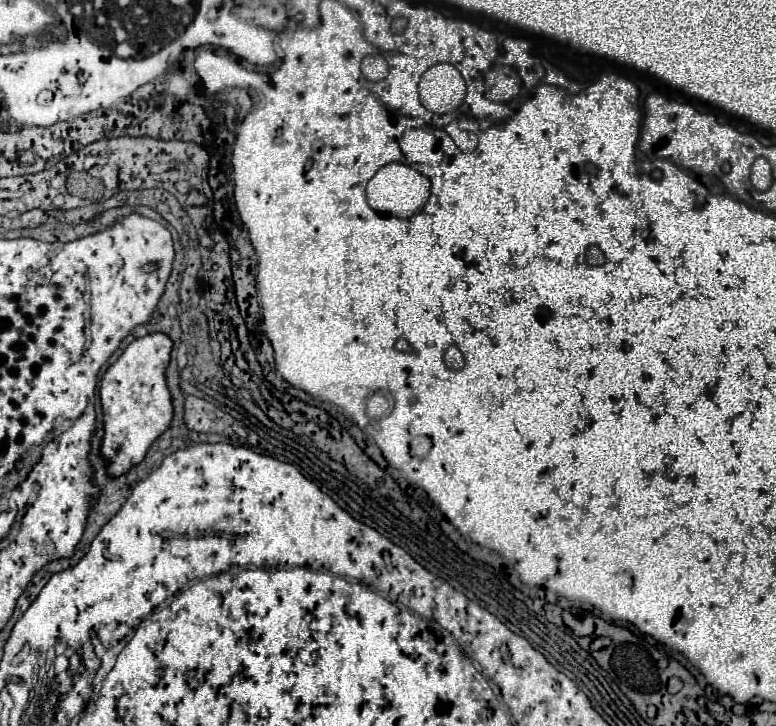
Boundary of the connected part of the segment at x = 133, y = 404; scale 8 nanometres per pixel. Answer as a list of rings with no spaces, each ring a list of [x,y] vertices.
[[[146,334],[136,338],[100,380],[100,402],[104,412],[102,456],[108,460],[108,474],[120,476],[138,464],[150,444],[170,426],[174,408],[166,386],[172,340],[166,334]]]

